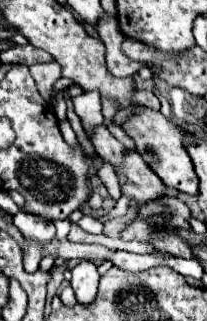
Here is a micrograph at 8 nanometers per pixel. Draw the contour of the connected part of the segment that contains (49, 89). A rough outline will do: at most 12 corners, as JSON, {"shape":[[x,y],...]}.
{"shape":[[37,63],[29,71],[39,93],[55,103],[53,83],[61,77],[59,63]]}

